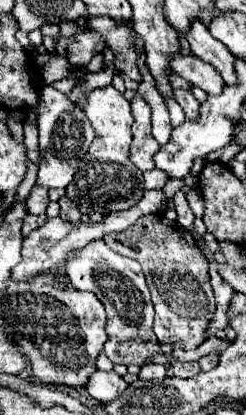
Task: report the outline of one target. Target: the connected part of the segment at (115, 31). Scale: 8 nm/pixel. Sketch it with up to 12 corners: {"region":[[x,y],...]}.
{"region":[[89,18],[115,52],[115,68],[141,82],[133,20]]}

